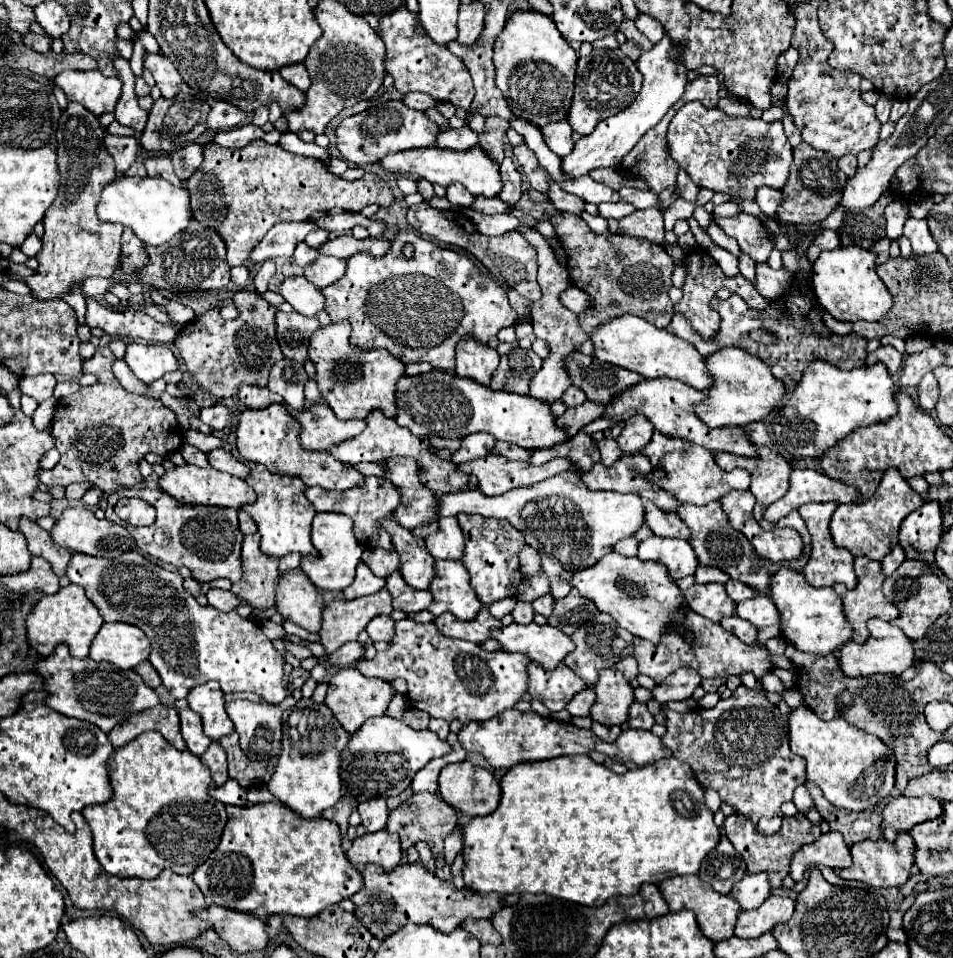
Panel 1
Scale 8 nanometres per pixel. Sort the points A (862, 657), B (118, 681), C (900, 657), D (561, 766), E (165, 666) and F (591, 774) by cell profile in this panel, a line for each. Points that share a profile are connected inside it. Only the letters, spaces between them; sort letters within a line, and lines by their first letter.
A C
B
D F
E

